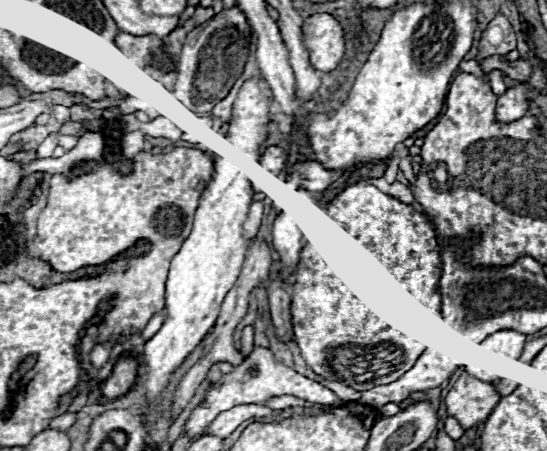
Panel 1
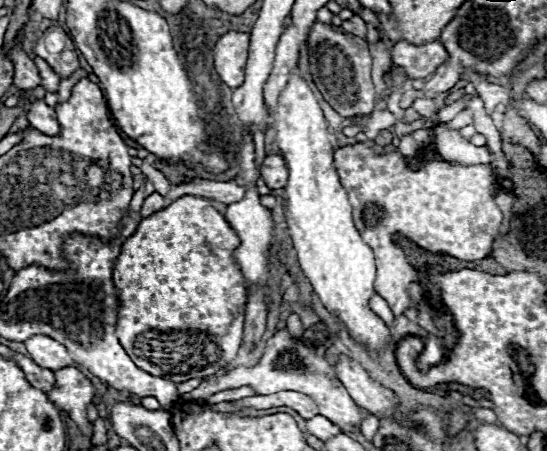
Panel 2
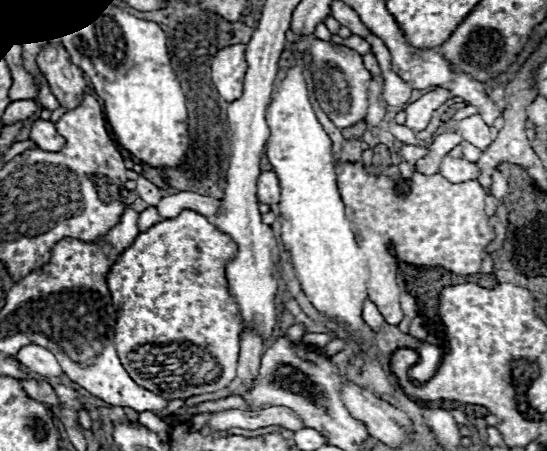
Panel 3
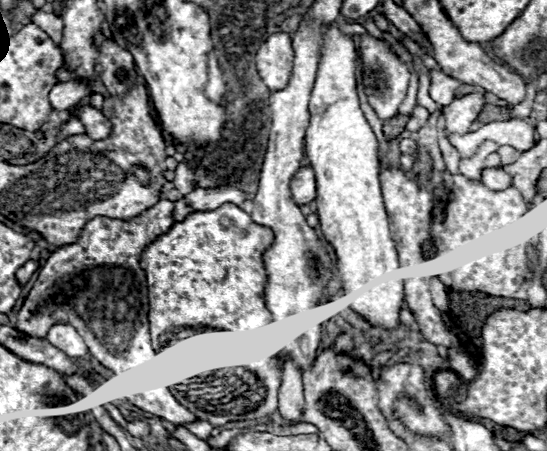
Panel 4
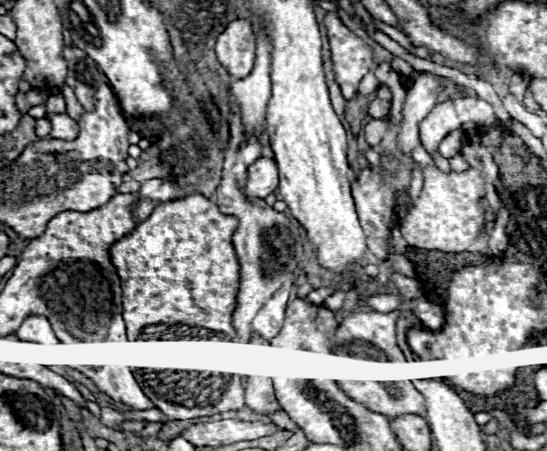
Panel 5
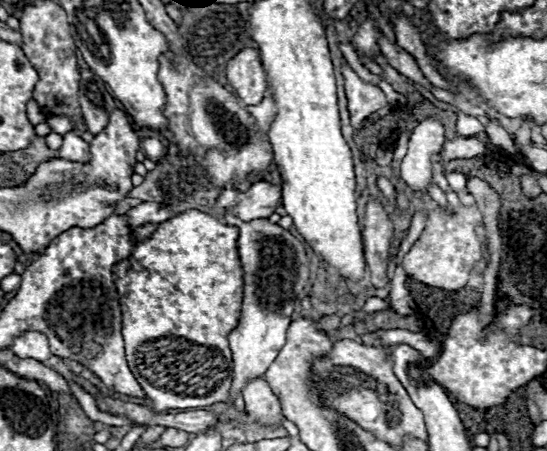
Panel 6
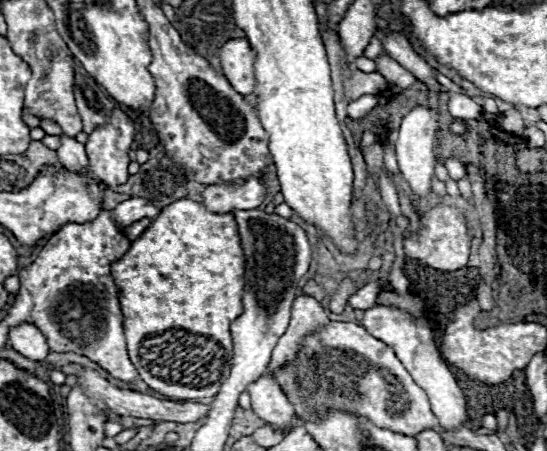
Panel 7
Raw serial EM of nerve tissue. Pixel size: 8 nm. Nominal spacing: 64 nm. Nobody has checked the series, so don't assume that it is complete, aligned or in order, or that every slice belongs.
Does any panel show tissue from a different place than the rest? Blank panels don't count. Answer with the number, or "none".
none

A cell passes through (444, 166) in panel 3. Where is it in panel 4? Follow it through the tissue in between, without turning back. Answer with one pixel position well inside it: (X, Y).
(494, 179)

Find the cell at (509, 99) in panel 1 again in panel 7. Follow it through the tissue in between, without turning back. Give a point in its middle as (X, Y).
(71, 154)

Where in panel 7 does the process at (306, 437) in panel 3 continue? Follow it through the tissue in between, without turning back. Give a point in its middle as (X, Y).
(266, 437)

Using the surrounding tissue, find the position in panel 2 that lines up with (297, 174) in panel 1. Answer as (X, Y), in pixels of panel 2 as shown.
(254, 182)

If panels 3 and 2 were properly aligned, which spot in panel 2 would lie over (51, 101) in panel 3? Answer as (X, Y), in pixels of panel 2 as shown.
(54, 89)

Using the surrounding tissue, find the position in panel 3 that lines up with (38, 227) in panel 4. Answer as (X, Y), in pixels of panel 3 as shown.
(3, 252)

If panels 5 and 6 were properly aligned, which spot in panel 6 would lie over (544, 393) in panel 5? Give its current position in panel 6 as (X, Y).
(540, 414)

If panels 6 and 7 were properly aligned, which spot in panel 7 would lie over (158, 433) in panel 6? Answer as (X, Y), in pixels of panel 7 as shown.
(163, 425)

